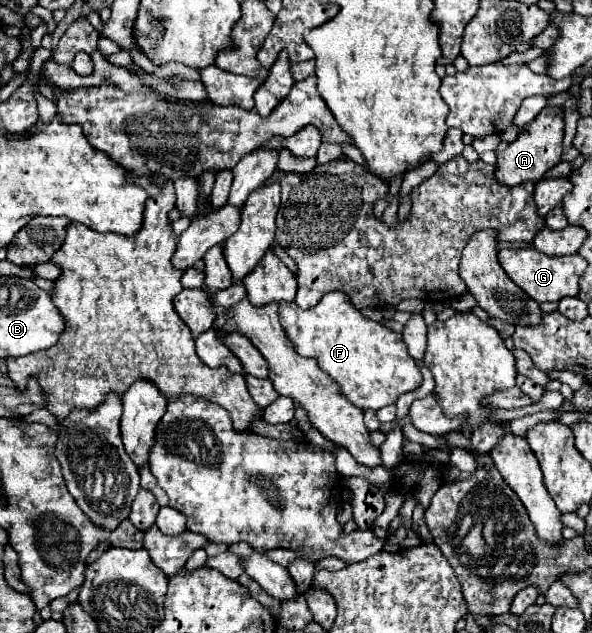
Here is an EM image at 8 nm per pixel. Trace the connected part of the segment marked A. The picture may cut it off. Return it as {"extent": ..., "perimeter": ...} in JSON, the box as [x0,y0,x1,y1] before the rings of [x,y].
{"extent":[494,107,564,185],"perimeter":[[[544,107],[540,115],[528,125],[526,133],[518,135],[502,153],[498,153],[498,163],[494,177],[502,185],[518,185],[524,181],[540,181],[546,171],[560,163],[562,157],[562,137],[564,137],[564,113],[560,107]]]}

